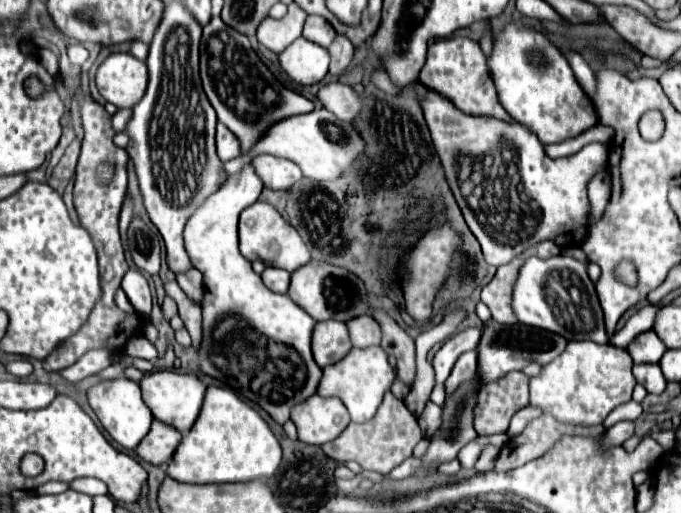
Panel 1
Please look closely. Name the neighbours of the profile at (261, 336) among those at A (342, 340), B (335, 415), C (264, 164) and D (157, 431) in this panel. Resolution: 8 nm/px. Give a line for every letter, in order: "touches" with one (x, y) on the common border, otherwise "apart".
A: touches (311, 349)
B: touches (299, 402)
C: touches (256, 174)
D: apart

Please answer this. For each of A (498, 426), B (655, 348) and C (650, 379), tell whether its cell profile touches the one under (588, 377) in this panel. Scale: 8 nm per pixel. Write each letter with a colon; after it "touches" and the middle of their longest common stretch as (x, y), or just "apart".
A: touches (529, 390)
B: touches (629, 356)
C: touches (633, 374)

